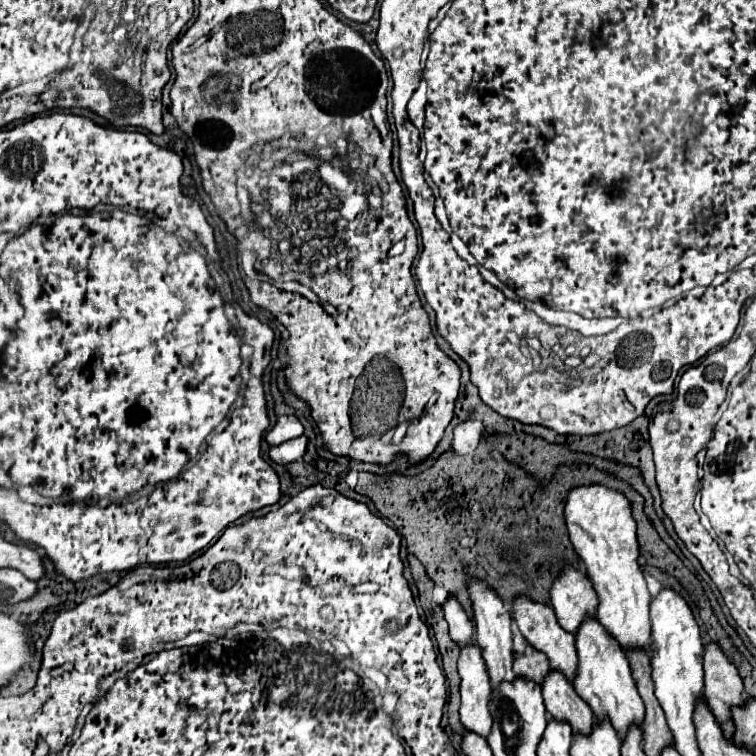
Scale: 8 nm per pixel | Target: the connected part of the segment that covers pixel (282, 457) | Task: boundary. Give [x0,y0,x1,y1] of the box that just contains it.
[269,435,307,465]

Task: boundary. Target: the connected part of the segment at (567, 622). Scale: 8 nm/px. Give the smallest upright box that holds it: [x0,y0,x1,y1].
[551,567,597,635]

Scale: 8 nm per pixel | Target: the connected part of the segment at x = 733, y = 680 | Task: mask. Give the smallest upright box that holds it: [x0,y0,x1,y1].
[705,643,745,739]

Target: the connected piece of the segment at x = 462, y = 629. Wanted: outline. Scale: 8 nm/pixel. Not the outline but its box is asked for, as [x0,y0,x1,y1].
[443,597,475,647]

